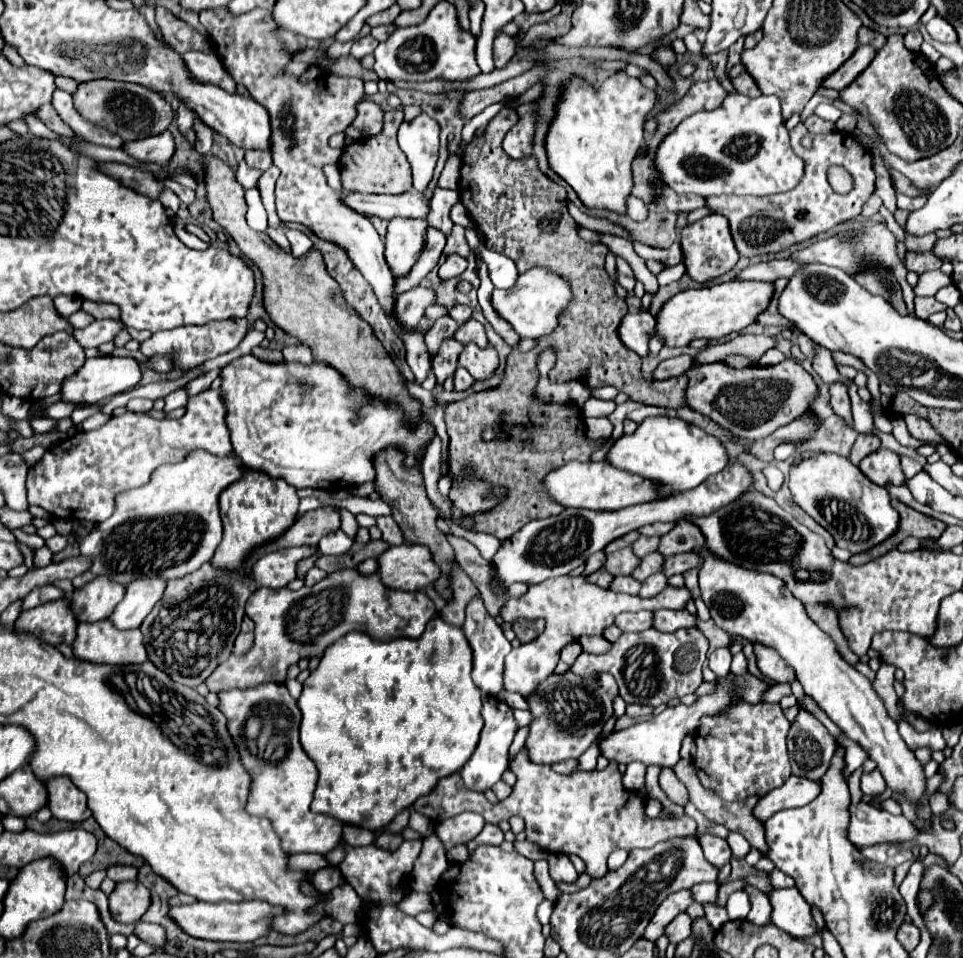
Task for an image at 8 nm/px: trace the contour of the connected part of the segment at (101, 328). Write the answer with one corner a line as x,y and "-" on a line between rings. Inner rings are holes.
94,320
86,328
72,330
72,336
86,350
86,348
98,348
100,344
114,340
120,328
122,328
120,320

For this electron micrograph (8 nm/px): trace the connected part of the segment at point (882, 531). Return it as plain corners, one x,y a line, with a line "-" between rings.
830,452
808,454
790,468
788,486
794,502
834,536
838,548
850,550
852,554
882,544
898,530
900,514
892,508
888,490
870,482
846,456

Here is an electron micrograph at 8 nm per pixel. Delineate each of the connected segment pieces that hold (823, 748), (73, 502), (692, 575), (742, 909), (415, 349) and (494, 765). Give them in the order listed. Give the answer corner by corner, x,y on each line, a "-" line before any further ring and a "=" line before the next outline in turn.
800,710
788,732
788,754
792,774
808,780
822,780
838,746
824,724
810,712
=
220,388
190,396
186,408
188,408
186,414
178,420
168,420
168,418
156,420
146,412
126,412
122,416
112,416
98,430
78,432
76,436
62,440
54,448
46,450
46,454
34,466
30,466
28,480
26,480
28,504
42,506
56,518
76,518
76,520
88,520
98,524
112,516
116,508
114,500
120,492
144,486
160,464
176,464
196,448
202,448
202,450
208,450
210,454
220,454
220,456
226,456
228,452
232,452
230,430
224,422
226,406
224,406
=
692,569
683,574
685,579
685,587
688,588
692,596
695,597
699,594
698,590
698,569
=
744,890
734,892
734,894
728,898
726,910
728,910
730,920
744,920
746,914
750,912
750,896
748,896
=
392,320
392,324
396,326
396,332
404,340
406,362
414,374
414,380
416,380
416,384
422,384
430,370
430,356
428,356
428,352
424,352
424,336
418,332
404,332
404,328
400,328
394,320
=
482,696
482,718
484,718
484,728
482,728
476,752
472,754
472,758
460,772
466,788
476,790
476,792
486,792
502,778
504,770
508,768
508,748
516,734
516,722
512,716
512,708
506,702
496,700
494,696

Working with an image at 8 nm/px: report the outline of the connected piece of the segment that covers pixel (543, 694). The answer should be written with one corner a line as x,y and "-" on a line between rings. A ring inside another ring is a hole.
570,670
564,674
550,674
538,684
536,692
526,696
528,710
532,714
524,744
528,758
536,764
554,764
584,754
610,720
612,702
616,696
616,680
610,674
590,678
582,678

